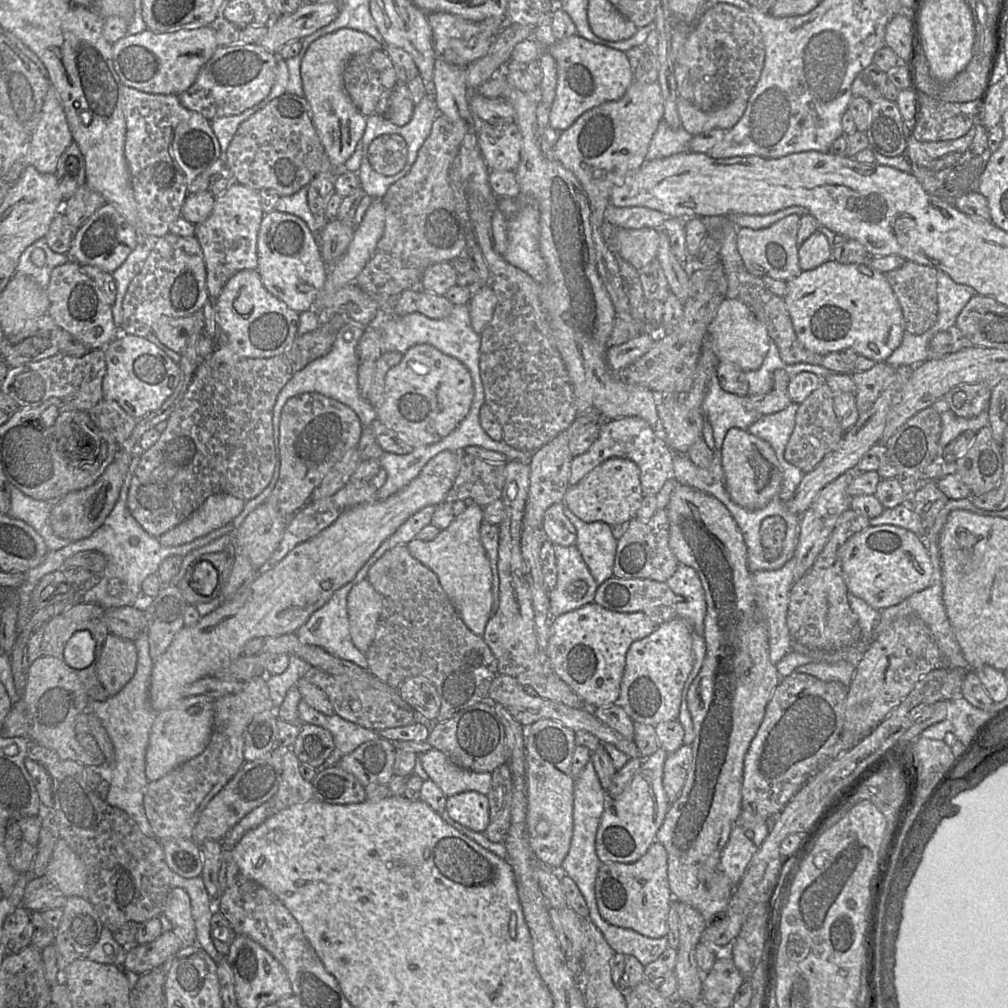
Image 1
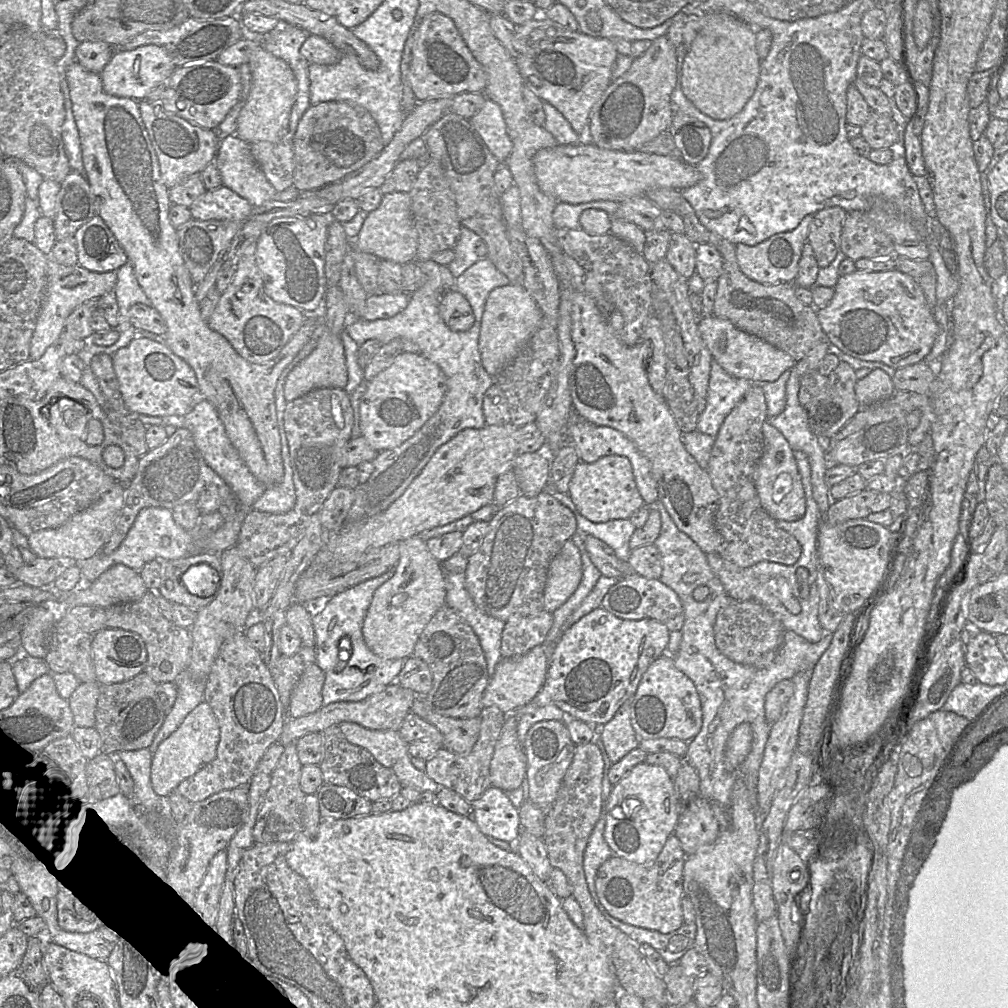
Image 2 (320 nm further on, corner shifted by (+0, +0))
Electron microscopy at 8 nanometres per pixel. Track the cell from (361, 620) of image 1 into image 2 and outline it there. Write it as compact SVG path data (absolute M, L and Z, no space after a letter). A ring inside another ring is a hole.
M413 536L398 543L398 547L400 559L396 564L395 574L374 592L362 627L368 648L387 660L411 657L426 625L446 605L442 564L431 554L426 541Z

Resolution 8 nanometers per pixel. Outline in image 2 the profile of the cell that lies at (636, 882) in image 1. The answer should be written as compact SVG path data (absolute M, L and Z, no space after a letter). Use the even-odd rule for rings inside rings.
M671 834L653 863L638 864L613 855L597 871L595 888L607 913L624 923L658 931L678 930L683 924L683 867L686 854L675 834Z

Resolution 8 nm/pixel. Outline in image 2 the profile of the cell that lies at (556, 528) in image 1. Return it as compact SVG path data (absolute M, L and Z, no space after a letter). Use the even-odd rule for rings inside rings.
M585 535L586 551L601 575L621 579L632 573L627 561L620 560L614 550L593 535Z

